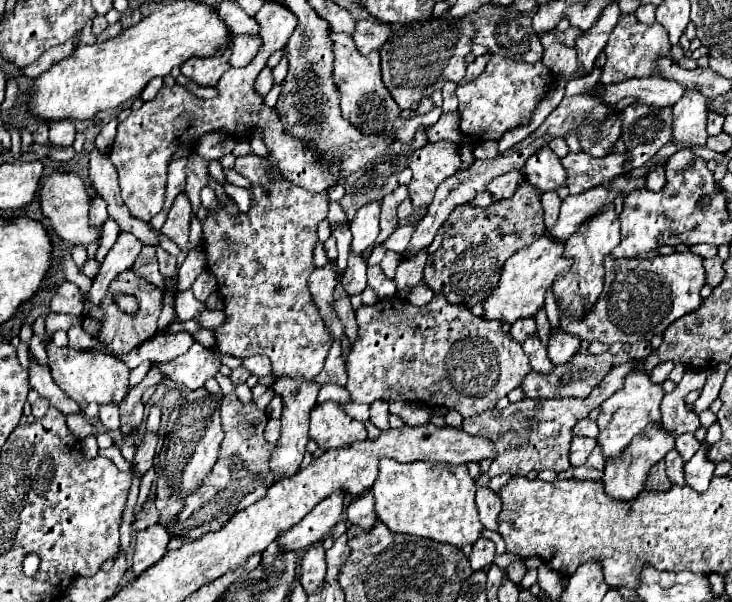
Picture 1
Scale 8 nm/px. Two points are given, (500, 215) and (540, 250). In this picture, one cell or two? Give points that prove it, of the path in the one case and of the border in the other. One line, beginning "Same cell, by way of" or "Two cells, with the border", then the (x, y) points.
Two cells, with the border (483, 303), (494, 291), (494, 288), (498, 286), (502, 268), (508, 261), (508, 258), (520, 250), (520, 248), (533, 244), (545, 233)

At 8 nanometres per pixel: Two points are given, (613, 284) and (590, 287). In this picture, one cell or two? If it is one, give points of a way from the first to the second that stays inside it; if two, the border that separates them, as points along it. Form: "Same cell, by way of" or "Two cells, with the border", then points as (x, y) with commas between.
Two cells, with the border (562, 314), (575, 314), (577, 317), (581, 317), (581, 315), (585, 315), (587, 311), (590, 311), (596, 305), (604, 285), (604, 262), (611, 255)

